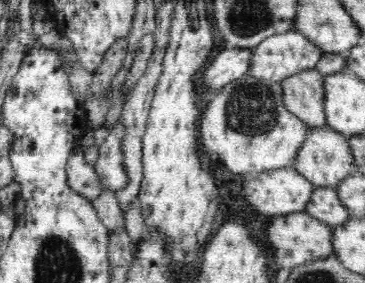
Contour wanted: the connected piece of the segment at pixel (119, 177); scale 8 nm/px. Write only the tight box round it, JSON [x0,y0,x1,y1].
[93,116,129,193]

